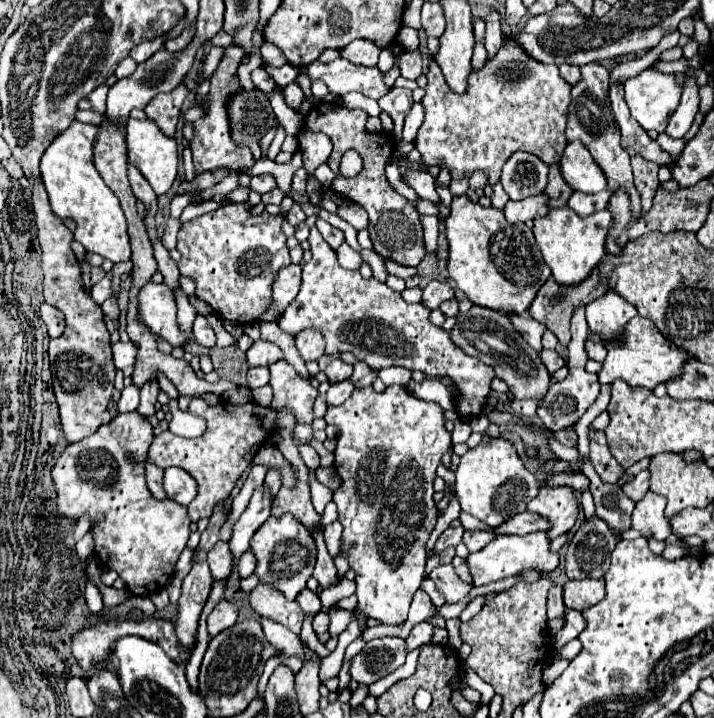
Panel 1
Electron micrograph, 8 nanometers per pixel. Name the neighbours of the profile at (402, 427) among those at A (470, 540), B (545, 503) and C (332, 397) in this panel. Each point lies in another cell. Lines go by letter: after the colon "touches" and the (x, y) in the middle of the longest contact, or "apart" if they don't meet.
A: apart
B: apart
C: touches (343, 402)

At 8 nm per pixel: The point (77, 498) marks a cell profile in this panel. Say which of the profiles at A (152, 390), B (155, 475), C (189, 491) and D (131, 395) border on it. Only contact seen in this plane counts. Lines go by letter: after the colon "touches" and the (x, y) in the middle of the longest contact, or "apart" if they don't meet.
A: touches (140, 414)
B: touches (148, 488)
C: touches (176, 501)
D: touches (127, 412)

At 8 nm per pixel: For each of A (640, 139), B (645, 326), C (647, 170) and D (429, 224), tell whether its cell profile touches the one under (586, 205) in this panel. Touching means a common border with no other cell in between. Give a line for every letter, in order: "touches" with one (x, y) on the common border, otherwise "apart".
A: apart
B: apart
C: apart
D: apart

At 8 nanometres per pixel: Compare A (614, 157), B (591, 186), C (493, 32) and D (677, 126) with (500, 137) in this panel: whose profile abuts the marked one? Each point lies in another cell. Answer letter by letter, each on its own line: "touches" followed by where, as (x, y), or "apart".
A: touches (566, 115)
B: touches (562, 152)
C: touches (499, 47)
D: apart

